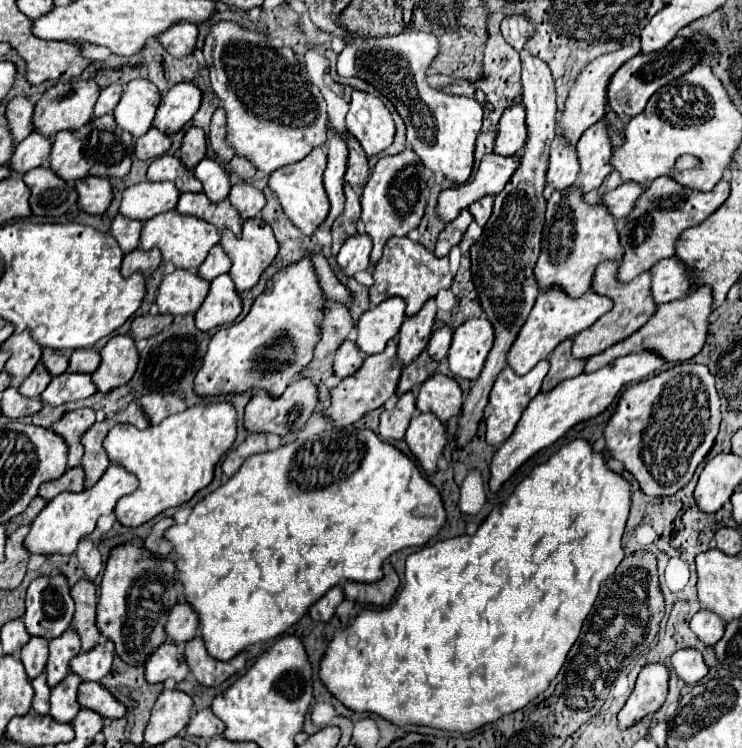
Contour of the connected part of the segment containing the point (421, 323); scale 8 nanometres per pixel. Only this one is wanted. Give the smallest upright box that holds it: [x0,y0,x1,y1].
[397,300,437,366]

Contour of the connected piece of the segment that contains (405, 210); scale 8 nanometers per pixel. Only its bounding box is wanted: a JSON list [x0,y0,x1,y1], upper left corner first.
[361,148,427,264]

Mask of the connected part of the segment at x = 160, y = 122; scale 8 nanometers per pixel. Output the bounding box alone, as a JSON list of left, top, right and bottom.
[153,82,201,136]

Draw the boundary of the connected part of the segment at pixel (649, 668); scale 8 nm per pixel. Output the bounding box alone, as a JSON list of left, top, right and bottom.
[617,664,669,730]

